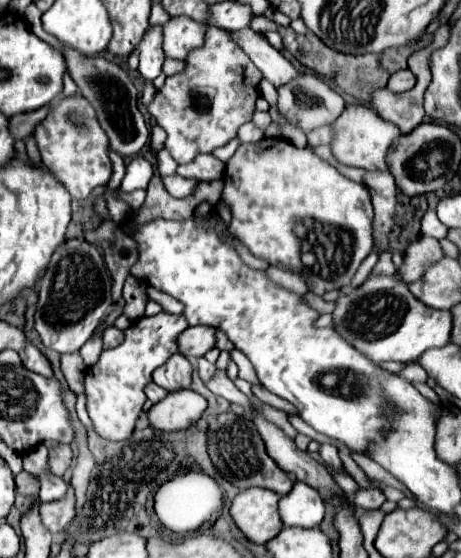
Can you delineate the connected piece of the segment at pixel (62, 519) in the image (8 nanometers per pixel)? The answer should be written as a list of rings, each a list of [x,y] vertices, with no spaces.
[[[69,485],[69,491],[65,493],[63,499],[57,499],[51,503],[41,503],[39,511],[41,511],[41,519],[43,519],[45,527],[49,527],[49,531],[53,531],[53,533],[63,531],[71,523],[71,519],[75,517],[73,487]]]

